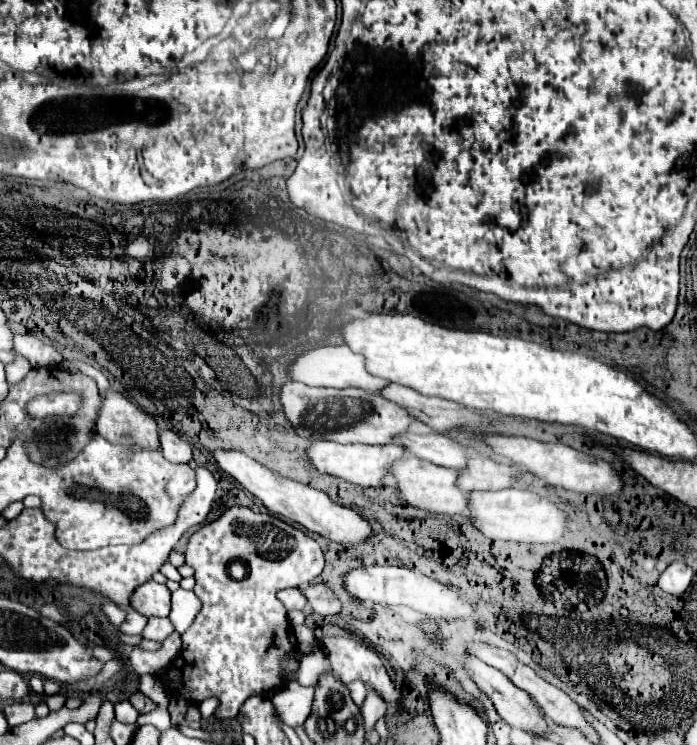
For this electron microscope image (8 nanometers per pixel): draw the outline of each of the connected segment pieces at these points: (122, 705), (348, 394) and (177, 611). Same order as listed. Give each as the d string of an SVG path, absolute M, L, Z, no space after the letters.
M128 700L116 702L116 704L114 704L114 714L116 714L116 718L118 718L120 722L124 722L124 724L130 724L130 722L134 722L134 720L140 716L140 712L138 712Z
M286 382L280 388L282 412L298 436L308 440L332 440L340 444L360 442L360 444L388 444L390 438L408 430L414 418L394 402L380 398L378 394L348 388L310 388L300 382Z
M178 588L172 592L172 612L170 612L170 622L178 634L182 634L196 618L200 610L200 600L192 590L182 590Z

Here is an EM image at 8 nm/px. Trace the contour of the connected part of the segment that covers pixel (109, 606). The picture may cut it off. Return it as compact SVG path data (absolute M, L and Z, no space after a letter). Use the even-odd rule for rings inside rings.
M106 602L100 607L107 619L113 625L119 627L126 617L126 612L112 602Z

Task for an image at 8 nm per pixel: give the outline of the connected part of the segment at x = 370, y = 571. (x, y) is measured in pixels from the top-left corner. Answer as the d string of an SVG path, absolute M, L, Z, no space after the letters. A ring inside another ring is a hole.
M360 566L344 574L342 586L348 594L360 600L370 600L384 606L408 606L432 618L454 620L454 618L470 618L472 606L464 602L454 588L442 586L424 574L410 568L392 568L392 566Z

